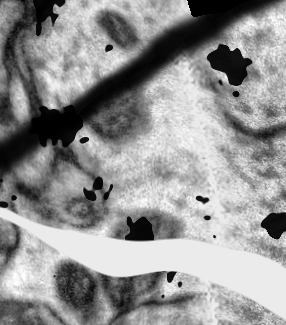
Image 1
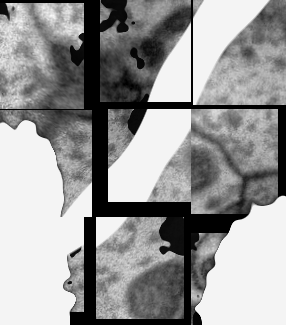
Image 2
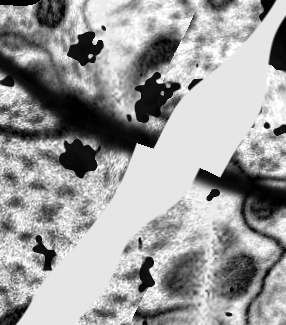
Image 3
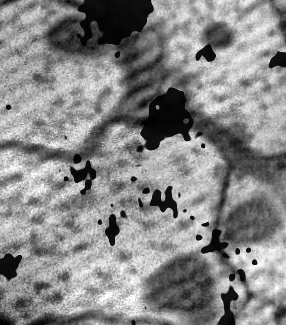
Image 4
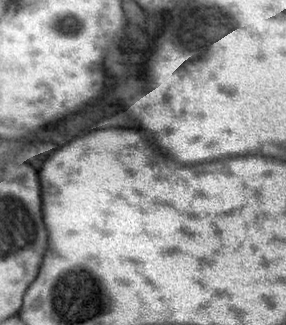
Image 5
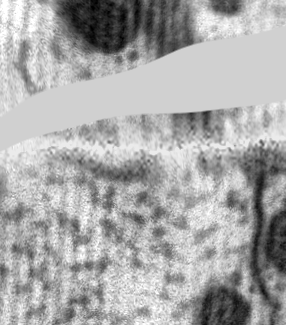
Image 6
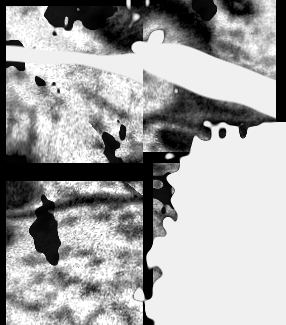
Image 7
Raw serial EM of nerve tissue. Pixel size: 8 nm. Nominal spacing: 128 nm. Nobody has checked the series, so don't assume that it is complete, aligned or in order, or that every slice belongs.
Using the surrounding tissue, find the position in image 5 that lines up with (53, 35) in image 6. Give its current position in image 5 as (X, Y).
(200, 75)

